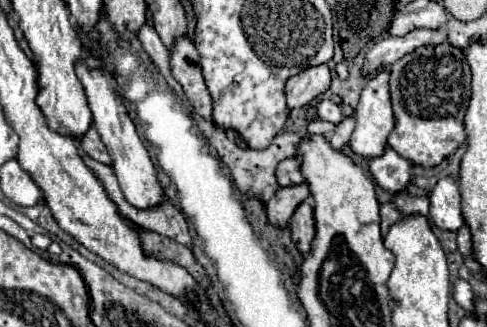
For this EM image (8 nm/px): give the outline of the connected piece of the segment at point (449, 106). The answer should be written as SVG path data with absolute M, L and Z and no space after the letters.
M441 42L435 46L421 46L405 54L391 66L391 102L395 114L395 128L389 136L389 146L413 164L435 166L465 142L463 116L471 98L471 70L463 50Z

